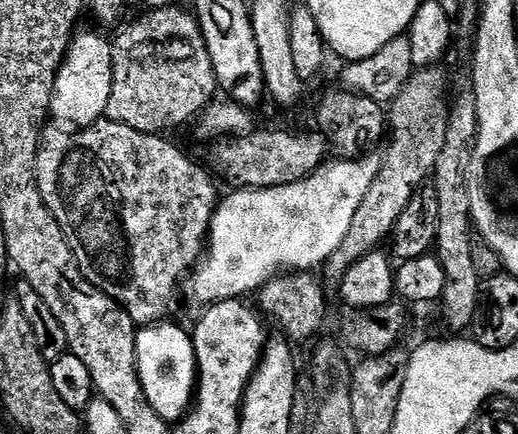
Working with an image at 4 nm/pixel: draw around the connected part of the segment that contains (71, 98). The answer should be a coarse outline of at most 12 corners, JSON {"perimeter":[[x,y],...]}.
{"perimeter":[[79,31],[50,112],[78,130],[105,117],[111,41]]}

